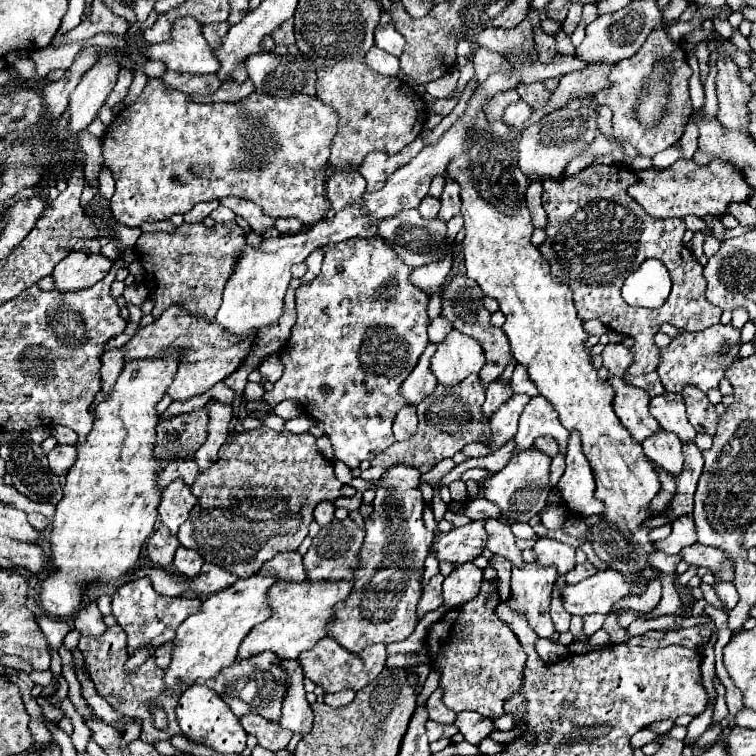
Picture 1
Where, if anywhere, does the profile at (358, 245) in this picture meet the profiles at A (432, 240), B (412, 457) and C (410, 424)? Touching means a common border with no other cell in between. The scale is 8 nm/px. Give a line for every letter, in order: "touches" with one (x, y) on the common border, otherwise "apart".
A: touches (394, 251)
B: touches (381, 452)
C: touches (393, 422)

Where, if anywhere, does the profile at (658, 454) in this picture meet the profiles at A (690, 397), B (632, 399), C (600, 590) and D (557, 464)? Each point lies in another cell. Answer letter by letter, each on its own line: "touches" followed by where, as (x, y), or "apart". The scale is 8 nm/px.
A: apart
B: touches (651, 434)
C: apart
D: apart

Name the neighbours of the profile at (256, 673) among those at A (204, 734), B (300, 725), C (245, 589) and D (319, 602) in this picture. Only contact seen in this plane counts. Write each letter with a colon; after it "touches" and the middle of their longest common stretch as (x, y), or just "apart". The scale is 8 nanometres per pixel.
A: touches (220, 698)
B: touches (286, 691)
C: touches (216, 674)
D: touches (261, 652)

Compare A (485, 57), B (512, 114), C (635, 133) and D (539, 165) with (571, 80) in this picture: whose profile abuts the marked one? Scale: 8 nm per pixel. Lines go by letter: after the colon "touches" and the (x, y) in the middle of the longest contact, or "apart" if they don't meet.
A: apart
B: touches (527, 118)
C: touches (607, 82)
D: touches (544, 116)

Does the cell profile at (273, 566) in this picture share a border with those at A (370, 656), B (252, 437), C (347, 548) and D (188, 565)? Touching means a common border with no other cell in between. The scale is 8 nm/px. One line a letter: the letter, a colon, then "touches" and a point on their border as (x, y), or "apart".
A: apart
B: touches (275, 556)
C: touches (304, 568)
D: apart

